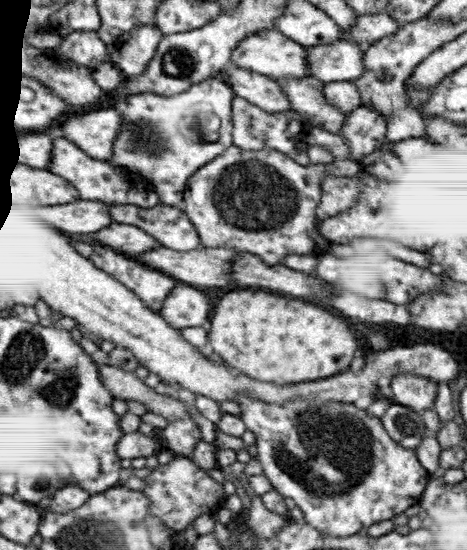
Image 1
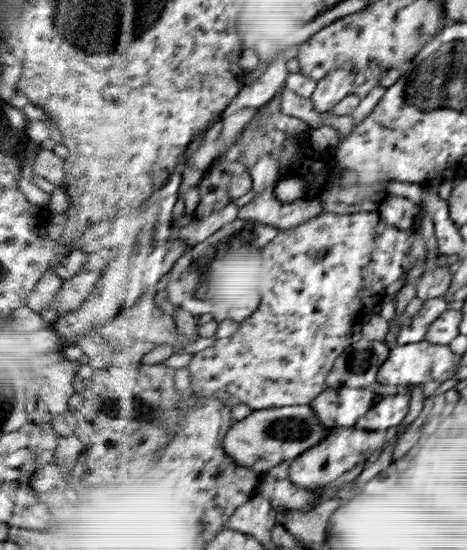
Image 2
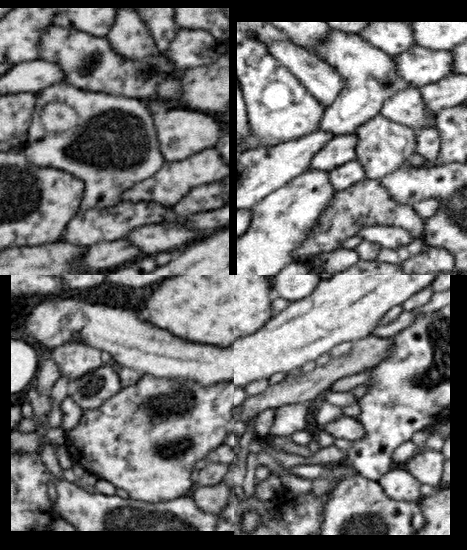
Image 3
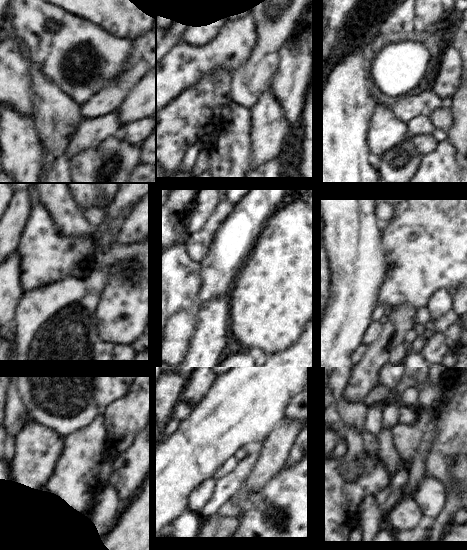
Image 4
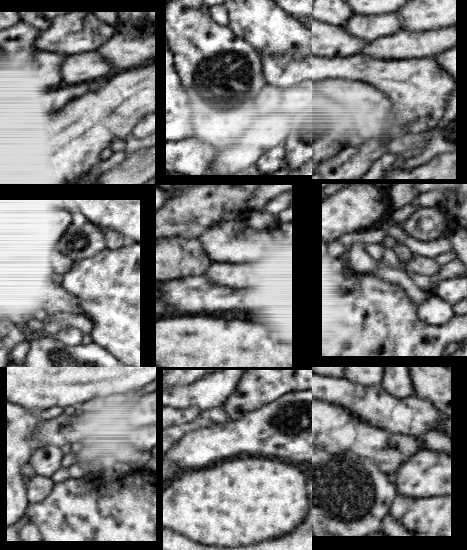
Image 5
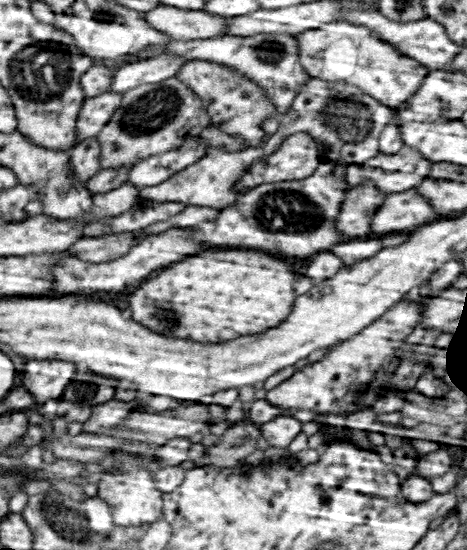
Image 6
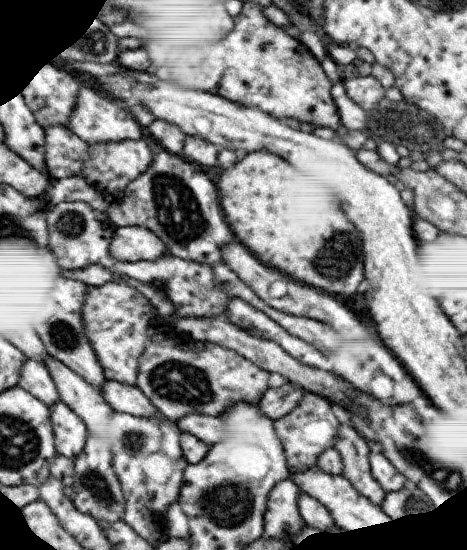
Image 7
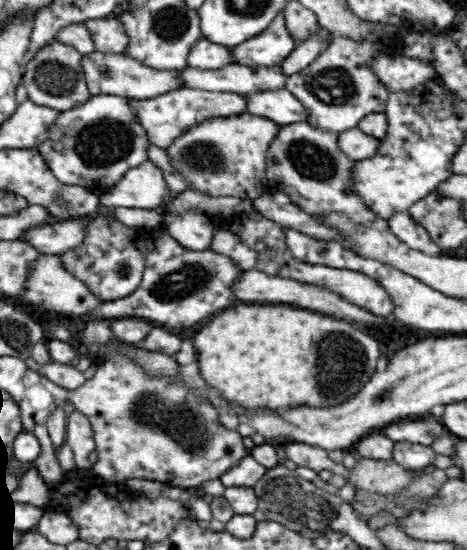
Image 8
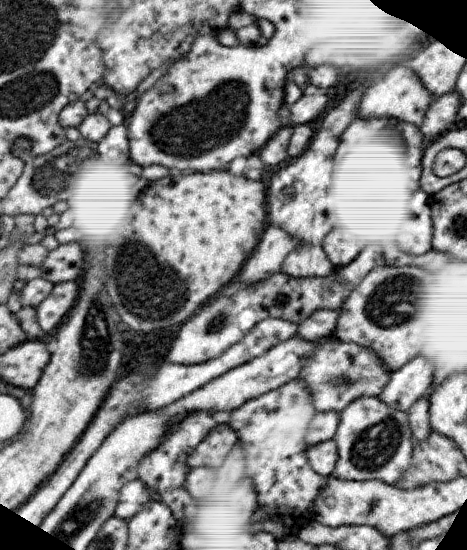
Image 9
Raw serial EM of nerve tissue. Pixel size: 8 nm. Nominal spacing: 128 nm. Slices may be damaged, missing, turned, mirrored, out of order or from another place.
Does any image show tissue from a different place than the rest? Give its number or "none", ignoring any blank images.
2

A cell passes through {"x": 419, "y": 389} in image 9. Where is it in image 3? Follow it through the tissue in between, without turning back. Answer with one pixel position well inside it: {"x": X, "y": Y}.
{"x": 340, "y": 149}

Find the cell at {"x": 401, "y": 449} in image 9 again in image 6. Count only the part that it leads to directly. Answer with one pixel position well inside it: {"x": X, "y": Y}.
{"x": 107, "y": 32}

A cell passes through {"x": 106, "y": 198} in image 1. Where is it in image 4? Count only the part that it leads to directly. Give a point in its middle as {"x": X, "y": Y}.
{"x": 81, "y": 457}

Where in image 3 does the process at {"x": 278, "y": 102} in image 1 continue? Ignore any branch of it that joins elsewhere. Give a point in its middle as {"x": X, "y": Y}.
{"x": 30, "y": 78}

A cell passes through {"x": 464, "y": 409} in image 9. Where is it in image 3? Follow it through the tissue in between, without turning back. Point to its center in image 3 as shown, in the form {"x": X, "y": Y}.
{"x": 390, "y": 36}

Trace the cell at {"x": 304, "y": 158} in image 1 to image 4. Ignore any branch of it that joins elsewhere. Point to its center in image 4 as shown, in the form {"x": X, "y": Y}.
{"x": 47, "y": 256}

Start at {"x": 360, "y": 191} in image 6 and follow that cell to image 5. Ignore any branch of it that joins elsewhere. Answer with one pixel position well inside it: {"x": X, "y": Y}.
{"x": 42, "y": 71}

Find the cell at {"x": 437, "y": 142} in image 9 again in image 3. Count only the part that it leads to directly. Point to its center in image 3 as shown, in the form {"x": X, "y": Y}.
{"x": 181, "y": 133}

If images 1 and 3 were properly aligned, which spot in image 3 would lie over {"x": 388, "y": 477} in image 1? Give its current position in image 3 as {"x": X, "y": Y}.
{"x": 104, "y": 437}

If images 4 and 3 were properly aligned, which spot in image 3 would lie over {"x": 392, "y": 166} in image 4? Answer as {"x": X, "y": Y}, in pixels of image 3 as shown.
{"x": 105, "y": 384}

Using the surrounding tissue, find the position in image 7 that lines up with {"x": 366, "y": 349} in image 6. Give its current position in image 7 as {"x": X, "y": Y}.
{"x": 240, "y": 76}

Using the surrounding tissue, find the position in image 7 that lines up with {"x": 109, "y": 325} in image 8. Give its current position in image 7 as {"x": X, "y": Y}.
{"x": 151, "y": 115}

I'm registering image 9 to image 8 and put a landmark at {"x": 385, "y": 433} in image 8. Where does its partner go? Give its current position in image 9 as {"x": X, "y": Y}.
{"x": 67, "y": 287}

